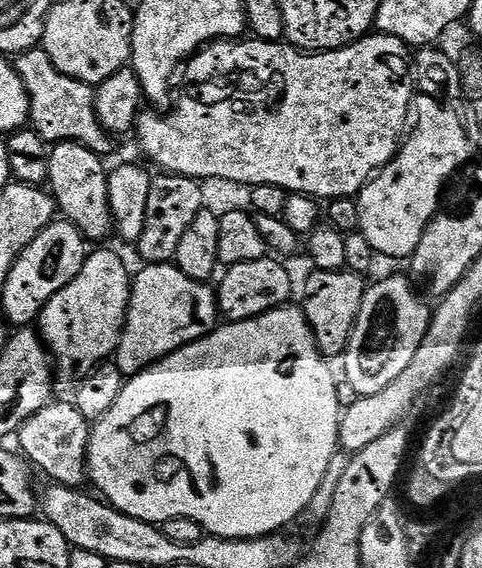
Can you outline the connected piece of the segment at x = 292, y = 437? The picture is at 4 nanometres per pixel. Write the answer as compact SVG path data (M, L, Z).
M283 306L251 320L223 323L209 336L194 344L186 344L179 352L165 356L145 372L139 372L123 383L120 398L116 398L112 410L108 410L108 414L104 414L104 418L97 420L90 429L90 445L86 455L89 483L94 483L103 492L101 495L111 508L149 524L161 526L170 519L191 519L206 534L222 536L226 540L257 540L277 533L285 524L292 523L297 516L299 519L305 513L316 490L320 490L320 482L324 482L324 474L328 474L328 462L332 462L334 455L340 451L338 380L325 363L329 364L314 340L301 307Z

